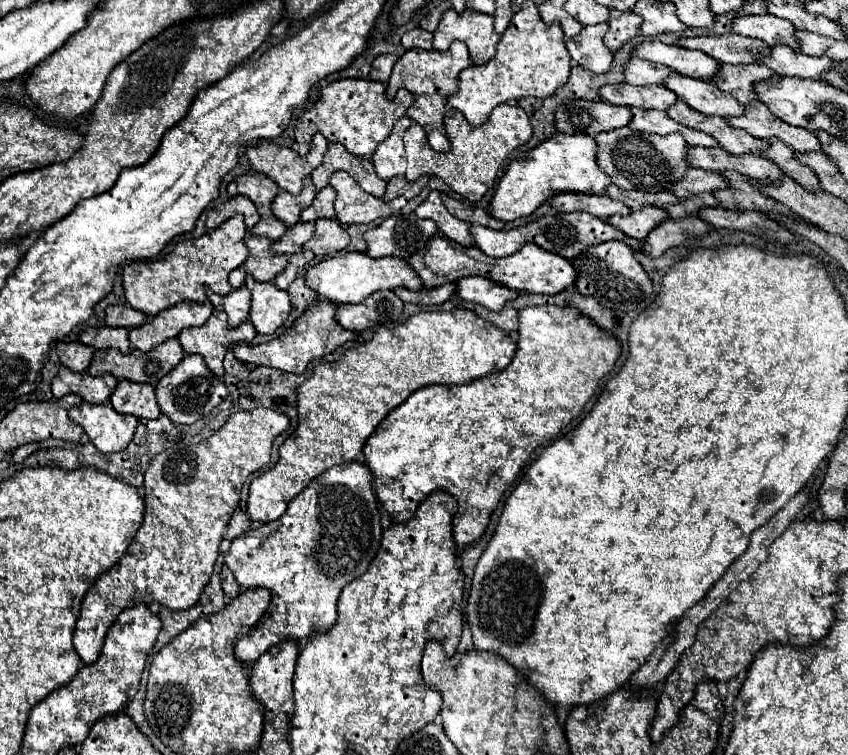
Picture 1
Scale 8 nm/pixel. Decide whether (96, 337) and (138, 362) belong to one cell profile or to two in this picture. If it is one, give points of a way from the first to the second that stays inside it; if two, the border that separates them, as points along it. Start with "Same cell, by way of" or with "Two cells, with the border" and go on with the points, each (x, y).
Two cells, with the border (95, 349), (115, 348), (117, 351), (120, 351), (122, 352), (122, 354), (125, 355), (129, 354), (131, 352), (131, 349)

